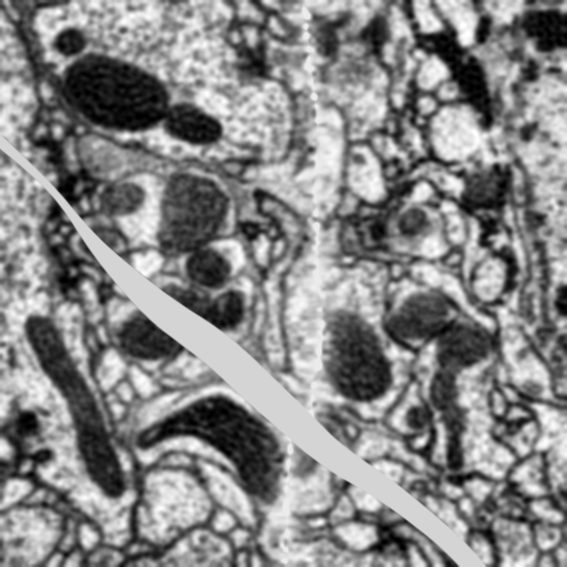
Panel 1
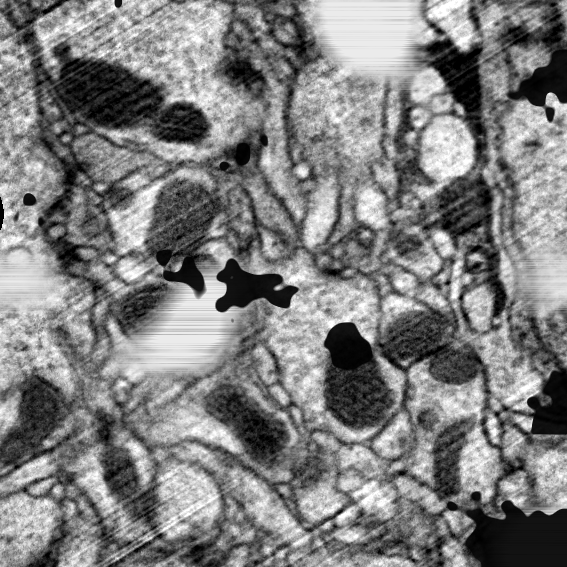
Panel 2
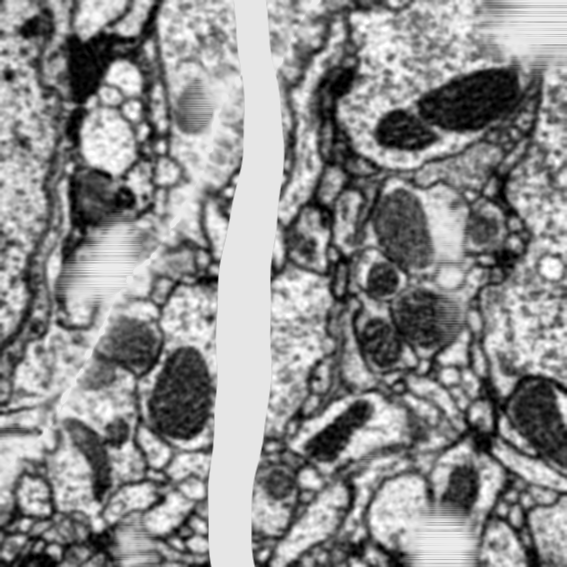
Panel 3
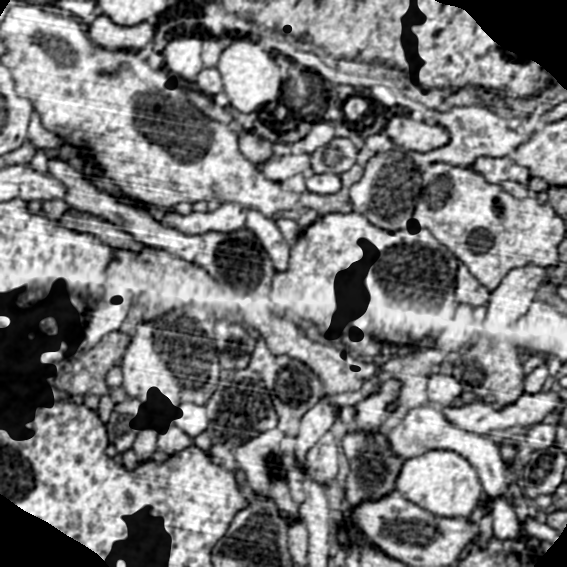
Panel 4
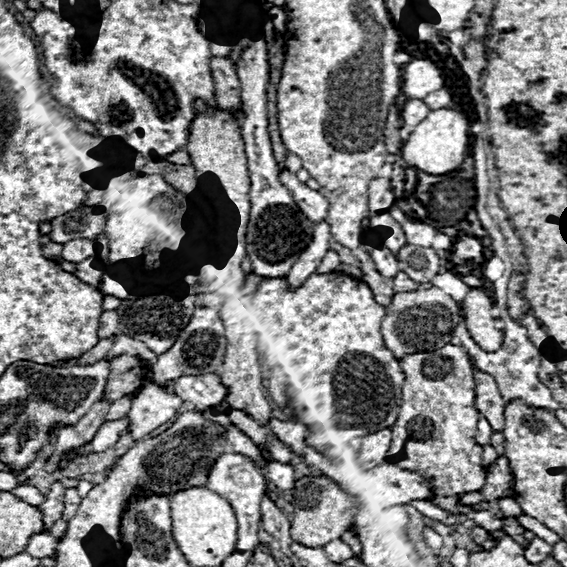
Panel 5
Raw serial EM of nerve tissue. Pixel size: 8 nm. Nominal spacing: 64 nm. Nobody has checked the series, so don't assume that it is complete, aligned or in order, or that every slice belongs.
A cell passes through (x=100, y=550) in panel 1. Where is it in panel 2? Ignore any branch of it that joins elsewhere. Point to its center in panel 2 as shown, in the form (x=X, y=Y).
(x=116, y=554)

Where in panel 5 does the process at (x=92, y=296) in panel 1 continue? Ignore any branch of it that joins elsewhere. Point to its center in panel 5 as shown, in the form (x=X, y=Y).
(x=109, y=322)

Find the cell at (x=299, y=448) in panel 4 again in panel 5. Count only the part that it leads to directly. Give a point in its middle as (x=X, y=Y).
(x=204, y=391)

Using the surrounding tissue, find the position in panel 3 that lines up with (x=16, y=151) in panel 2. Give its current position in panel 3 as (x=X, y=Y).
(x=556, y=159)

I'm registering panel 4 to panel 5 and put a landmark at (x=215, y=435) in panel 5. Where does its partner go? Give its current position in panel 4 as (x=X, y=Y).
(x=374, y=423)

